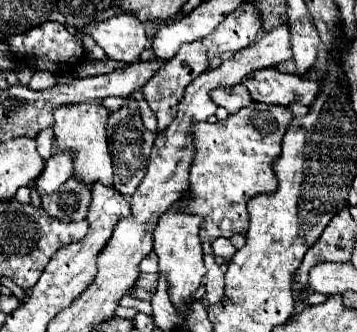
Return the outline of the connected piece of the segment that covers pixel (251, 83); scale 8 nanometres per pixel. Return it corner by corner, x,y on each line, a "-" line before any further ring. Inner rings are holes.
264,68
264,70
256,70
252,74
248,74
242,84
248,88
250,96
256,100
256,102
264,102
264,104
280,104
280,106
288,106
290,102
300,102
304,106
308,106
314,96
318,94
320,90
320,82
318,80
306,80
306,78
300,78
296,74
282,74
278,72
276,68

